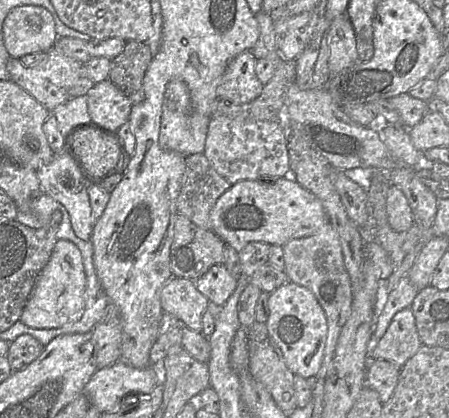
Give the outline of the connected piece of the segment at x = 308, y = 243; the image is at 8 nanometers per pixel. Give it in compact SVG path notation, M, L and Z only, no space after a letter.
M327 220L319 230L308 237L292 239L283 245L284 271L288 279L309 289L322 306L328 324L324 349L323 368L325 375L337 345L340 331L348 320L353 301L353 286L344 264L339 237Z

